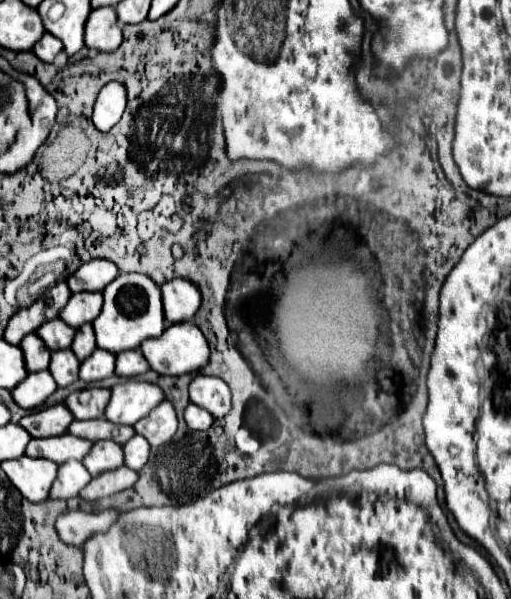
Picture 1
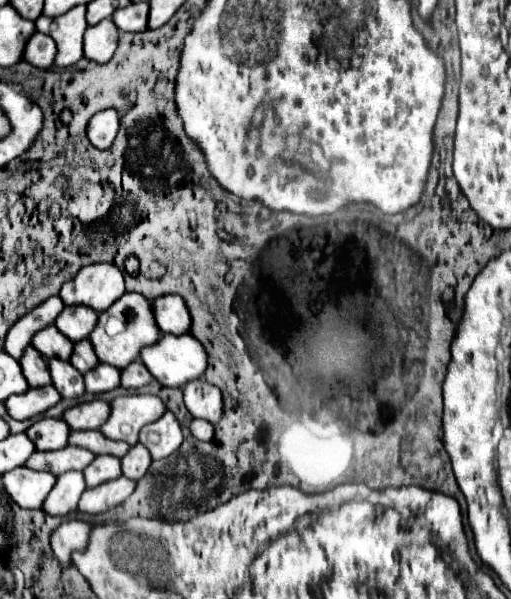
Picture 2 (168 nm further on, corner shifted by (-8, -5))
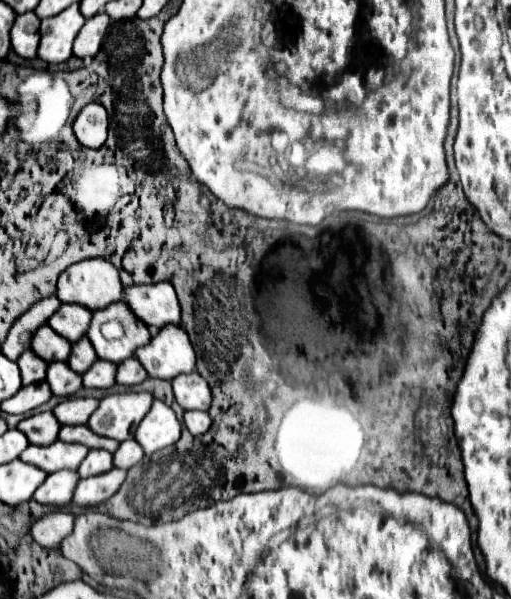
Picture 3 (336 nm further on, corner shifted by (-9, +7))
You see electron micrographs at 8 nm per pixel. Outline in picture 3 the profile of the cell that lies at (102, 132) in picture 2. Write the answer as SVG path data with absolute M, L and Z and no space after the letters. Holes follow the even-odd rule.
M91 102L87 104L81 114L77 116L73 124L77 140L85 148L99 148L107 140L107 130L109 130L109 116L103 104Z

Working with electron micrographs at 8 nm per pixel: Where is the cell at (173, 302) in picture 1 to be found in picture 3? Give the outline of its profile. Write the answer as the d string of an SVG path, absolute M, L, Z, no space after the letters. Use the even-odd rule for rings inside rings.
M169 282L131 286L125 290L123 298L133 308L137 318L145 320L145 324L151 328L163 328L165 324L181 322L177 292Z

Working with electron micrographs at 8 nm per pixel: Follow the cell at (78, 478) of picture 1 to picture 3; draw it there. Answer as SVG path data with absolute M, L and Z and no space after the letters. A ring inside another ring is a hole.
M57 470L45 478L45 482L35 490L33 498L39 504L67 506L71 504L77 482L79 482L79 474L75 470Z

